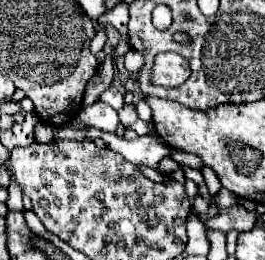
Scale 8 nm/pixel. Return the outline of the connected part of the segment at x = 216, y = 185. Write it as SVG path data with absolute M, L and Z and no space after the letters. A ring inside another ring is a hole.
M204 165L201 169L202 175L204 177L205 184L211 195L216 195L218 191L222 188L222 185L210 167Z

